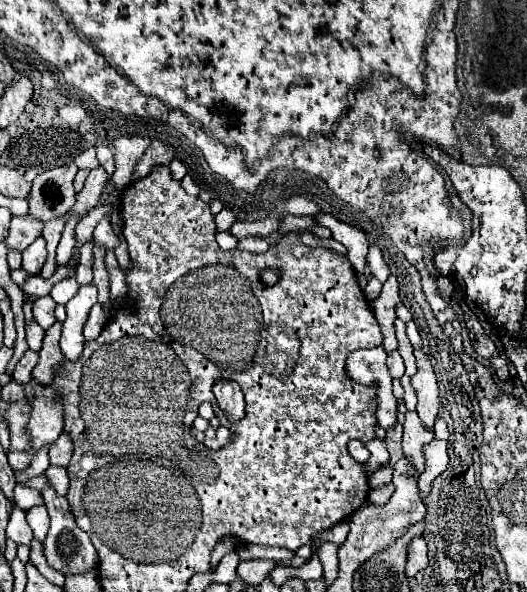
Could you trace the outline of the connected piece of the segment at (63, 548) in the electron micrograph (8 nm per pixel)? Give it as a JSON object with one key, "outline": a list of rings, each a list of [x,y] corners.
{"outline":[[[43,473],[39,477],[31,477],[23,485],[25,487],[31,487],[31,489],[37,489],[43,495],[43,499],[45,499],[45,507],[49,509],[51,527],[49,527],[49,533],[47,533],[47,539],[45,539],[45,557],[47,557],[49,565],[55,567],[57,571],[63,571],[63,575],[69,575],[69,573],[85,573],[89,569],[95,569],[99,557],[97,557],[97,551],[95,551],[91,539],[85,535],[83,529],[79,529],[79,525],[73,519],[69,501],[53,491],[47,475]]]}

